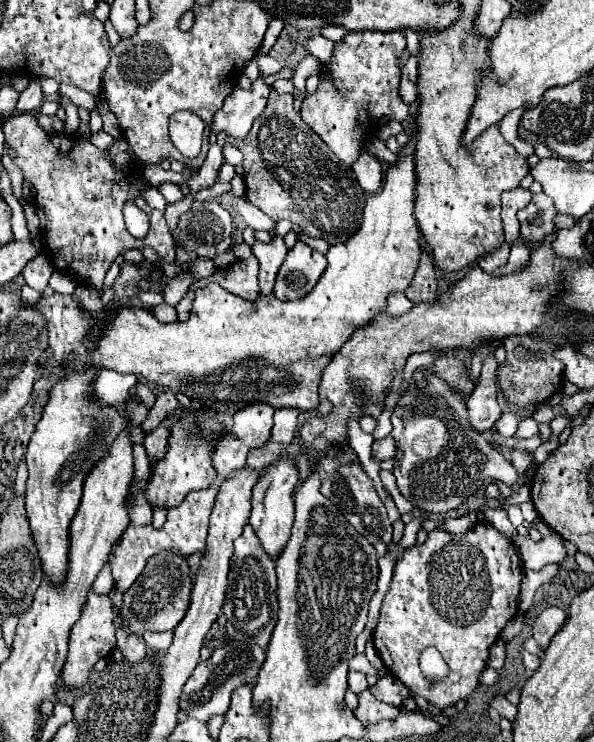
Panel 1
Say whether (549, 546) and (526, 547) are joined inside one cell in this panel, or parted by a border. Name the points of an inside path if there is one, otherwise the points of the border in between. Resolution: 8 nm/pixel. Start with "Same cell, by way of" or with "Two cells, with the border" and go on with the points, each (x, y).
Same cell, by way of (537, 554)

